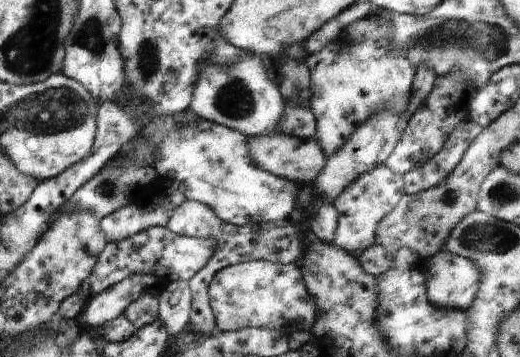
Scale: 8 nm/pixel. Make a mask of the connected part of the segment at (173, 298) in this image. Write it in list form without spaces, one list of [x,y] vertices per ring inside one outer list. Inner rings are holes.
[[[167,282],[157,300],[160,320],[167,326],[169,337],[174,337],[190,321],[191,292],[188,282]]]

